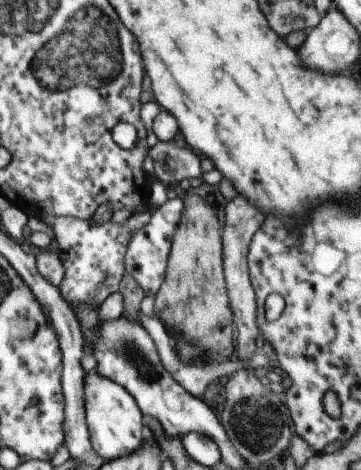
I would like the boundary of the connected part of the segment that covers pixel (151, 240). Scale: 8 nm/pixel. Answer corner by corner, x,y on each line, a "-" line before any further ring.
167,199
152,215
149,225
133,233
126,253
126,271
139,282
139,285
145,290
146,296
156,295
165,281
173,240
183,221
185,208
184,199

